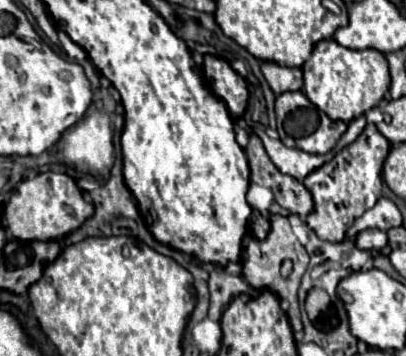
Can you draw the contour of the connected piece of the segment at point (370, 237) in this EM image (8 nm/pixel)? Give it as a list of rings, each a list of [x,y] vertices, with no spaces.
[[[365,229],[365,231],[357,233],[355,245],[365,251],[379,251],[387,245],[387,235],[379,229]]]

